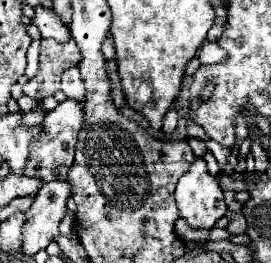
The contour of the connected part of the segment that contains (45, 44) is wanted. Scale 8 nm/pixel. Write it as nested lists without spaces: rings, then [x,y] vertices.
[[[71,38],[66,43],[56,43],[52,39],[44,39],[40,45],[40,67],[38,73],[22,85],[24,95],[42,101],[54,95],[54,87],[60,85],[60,75],[80,63],[80,51]]]

